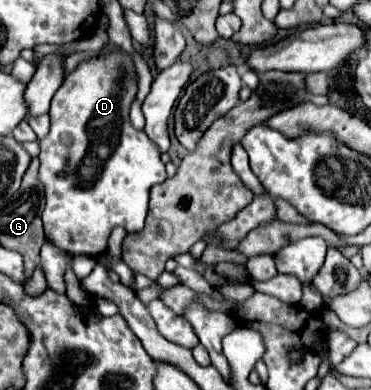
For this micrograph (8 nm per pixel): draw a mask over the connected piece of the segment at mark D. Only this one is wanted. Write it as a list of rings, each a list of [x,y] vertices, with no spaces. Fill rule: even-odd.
[[[116,48],[108,54],[80,62],[64,80],[62,88],[56,92],[50,104],[50,134],[40,140],[40,180],[46,190],[46,208],[42,214],[46,240],[58,244],[68,256],[68,268],[64,274],[66,294],[76,306],[92,308],[94,300],[80,292],[80,282],[72,270],[72,258],[76,256],[102,256],[108,248],[108,236],[116,226],[122,226],[126,234],[140,232],[144,228],[144,218],[148,214],[150,188],[166,180],[164,162],[160,160],[160,150],[142,130],[134,130],[130,124],[130,106],[138,92],[138,74],[134,68],[134,58],[130,52]]]

